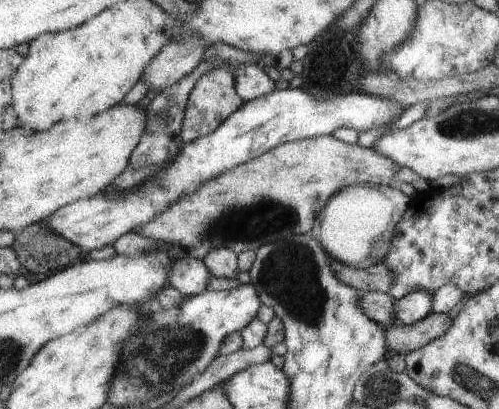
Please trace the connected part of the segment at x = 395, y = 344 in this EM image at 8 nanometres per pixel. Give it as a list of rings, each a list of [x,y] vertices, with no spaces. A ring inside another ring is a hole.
[[[431,311],[412,324],[393,323],[386,329],[387,349],[391,354],[406,354],[417,350],[445,334],[452,322],[447,314]]]

